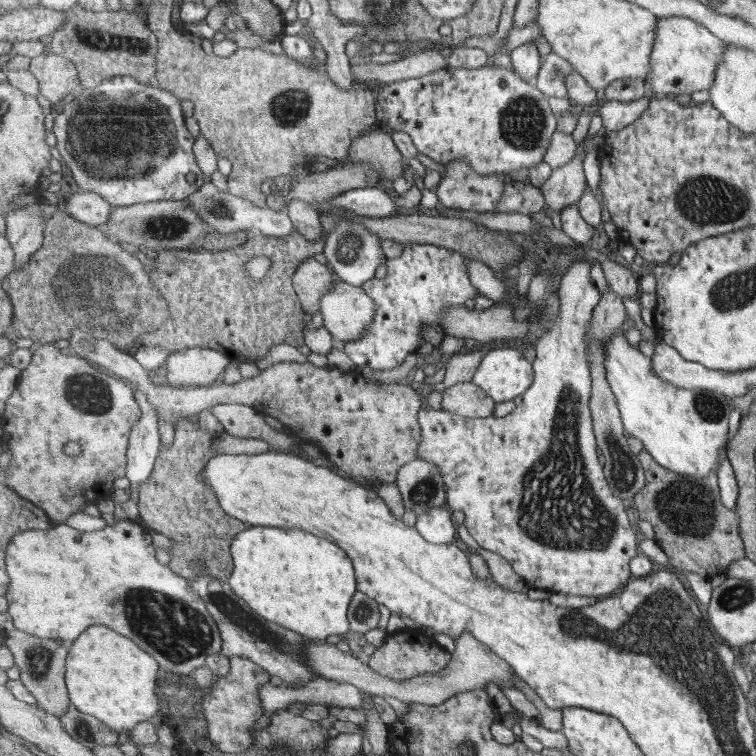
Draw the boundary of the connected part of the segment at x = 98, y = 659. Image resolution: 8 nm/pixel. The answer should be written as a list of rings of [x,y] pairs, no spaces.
[[[103,624],[90,626],[69,645],[66,674],[69,698],[81,712],[99,718],[101,722],[105,722],[109,728],[113,728],[125,738],[129,730],[133,730],[139,722],[154,721],[159,718],[160,694],[157,686],[157,672],[160,666],[161,664],[151,654],[145,654],[143,648],[139,648],[135,642],[131,642],[123,634]]]

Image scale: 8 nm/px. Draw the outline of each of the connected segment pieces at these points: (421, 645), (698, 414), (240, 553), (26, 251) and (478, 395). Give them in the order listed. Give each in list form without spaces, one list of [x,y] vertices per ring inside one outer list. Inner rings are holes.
[[[410,625],[401,632],[390,634],[385,646],[376,649],[371,655],[369,665],[386,677],[396,681],[404,681],[407,678],[425,674],[425,672],[436,673],[443,671],[451,661],[451,657],[453,657],[453,654],[438,646],[430,635],[426,634],[422,629]]]
[[[625,334],[610,338],[606,347],[605,367],[607,367],[608,382],[613,393],[617,397],[624,427],[628,435],[643,442],[644,449],[650,452],[650,456],[665,468],[683,474],[683,476],[695,476],[703,478],[711,470],[717,469],[719,463],[719,450],[721,444],[727,440],[727,414],[729,404],[723,400],[723,396],[715,396],[712,391],[702,389],[684,390],[675,387],[669,382],[658,378],[651,366],[651,357],[643,356],[638,348],[631,348]]]
[[[257,526],[240,532],[231,552],[235,570],[227,583],[263,618],[313,641],[349,632],[348,612],[358,588],[353,562],[345,550],[299,528]]]
[[[43,204],[29,206],[27,210],[15,210],[5,215],[9,242],[17,252],[17,264],[14,273],[29,265],[33,254],[44,245],[47,236],[47,222],[43,220],[41,211],[46,209]]]
[[[473,382],[458,383],[445,388],[442,395],[443,409],[449,412],[469,418],[487,418],[494,415],[497,402]]]

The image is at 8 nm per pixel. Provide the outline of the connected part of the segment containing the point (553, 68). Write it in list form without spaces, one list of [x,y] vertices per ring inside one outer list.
[[[552,51],[545,57],[535,85],[548,97],[567,97],[567,76],[575,72],[571,61]]]

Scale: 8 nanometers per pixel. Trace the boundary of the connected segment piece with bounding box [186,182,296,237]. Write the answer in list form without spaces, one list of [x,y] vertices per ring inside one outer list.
[[[211,182],[205,183],[195,194],[186,199],[188,206],[193,207],[201,219],[205,219],[219,233],[237,232],[237,230],[258,229],[262,234],[273,237],[285,237],[293,234],[296,226],[288,216],[286,209],[273,210],[269,207],[259,208],[247,200],[235,196],[231,192],[223,192],[217,189]]]

